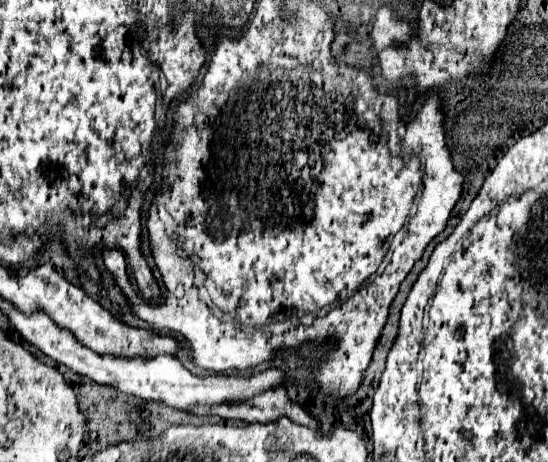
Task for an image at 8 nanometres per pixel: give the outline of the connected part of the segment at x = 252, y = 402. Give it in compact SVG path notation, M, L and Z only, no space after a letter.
M276 388L276 390L266 390L260 392L248 400L240 402L226 402L226 404L194 404L186 412L194 416L218 416L222 420L244 420L244 422L258 422L258 424L268 424L278 420L280 416L292 418L296 424L308 426L312 430L318 428L318 422L300 406L288 400L286 390Z

